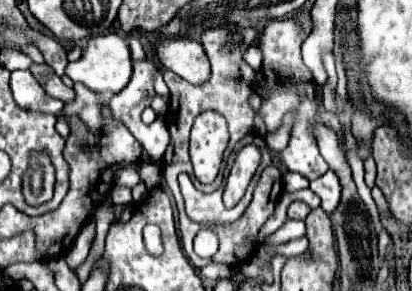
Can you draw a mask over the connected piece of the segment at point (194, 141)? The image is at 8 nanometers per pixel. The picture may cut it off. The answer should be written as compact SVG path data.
M204 112L196 118L190 136L190 158L194 174L202 184L214 182L220 170L230 134L226 120L216 112Z

